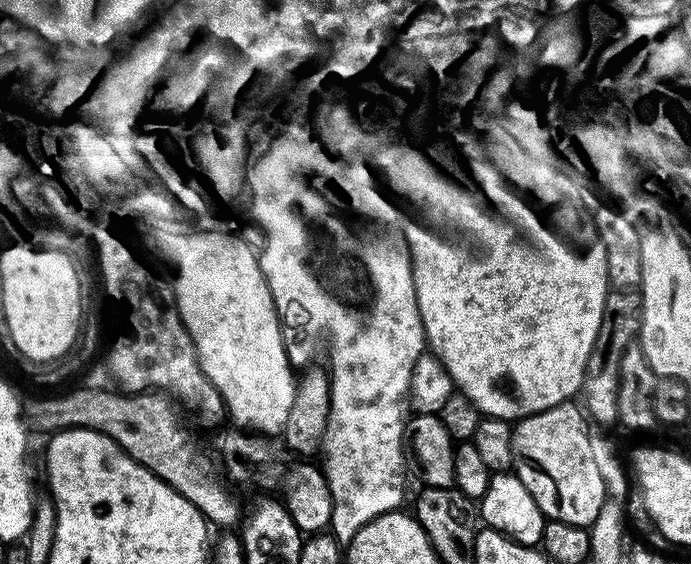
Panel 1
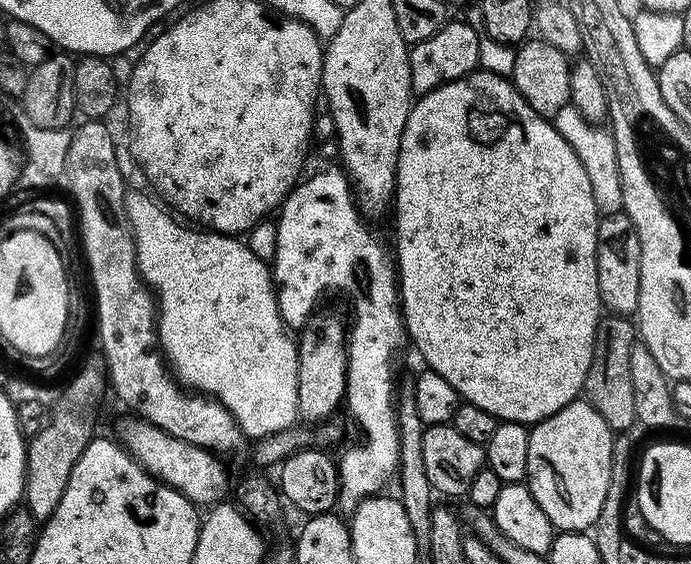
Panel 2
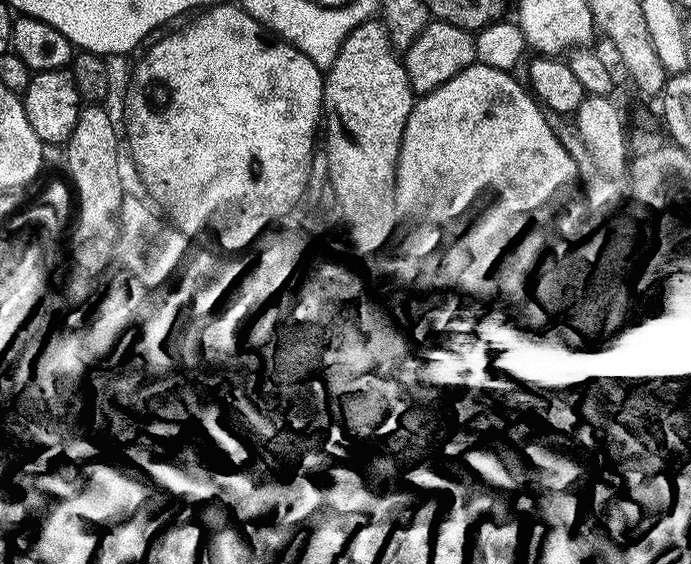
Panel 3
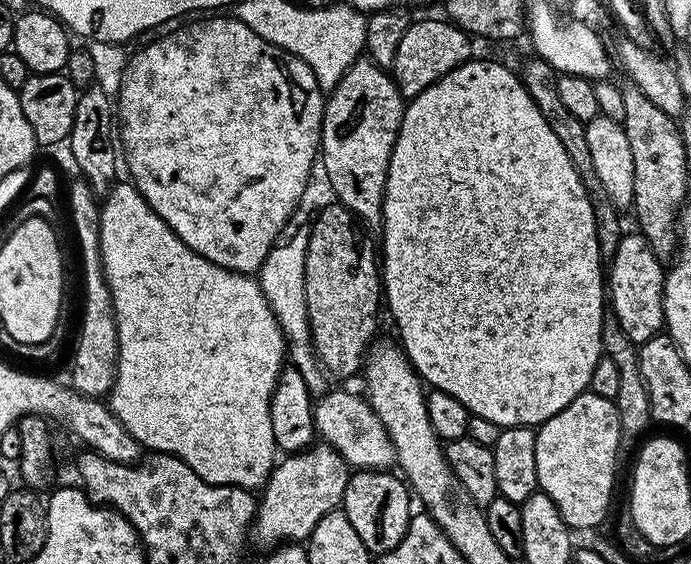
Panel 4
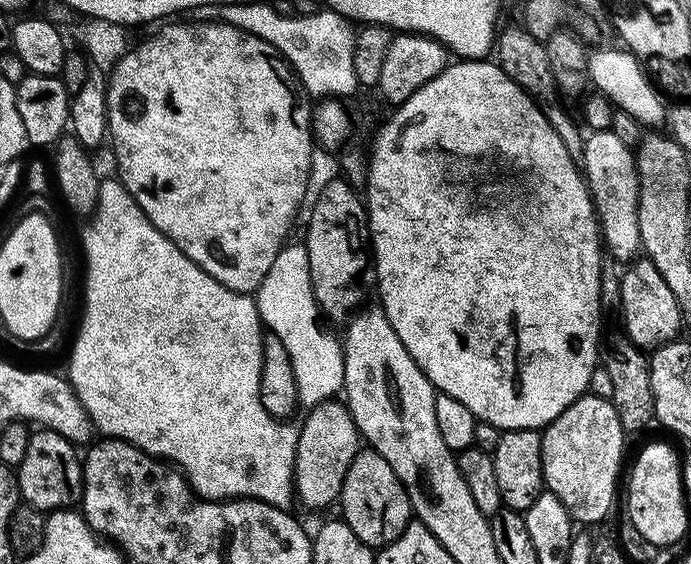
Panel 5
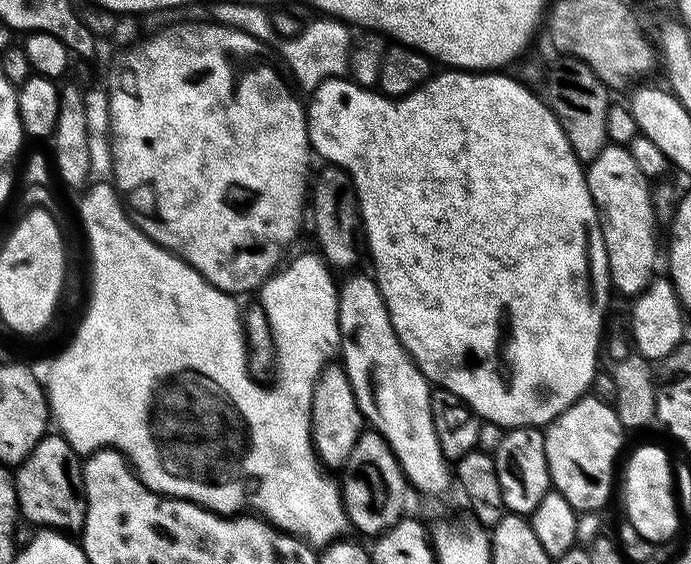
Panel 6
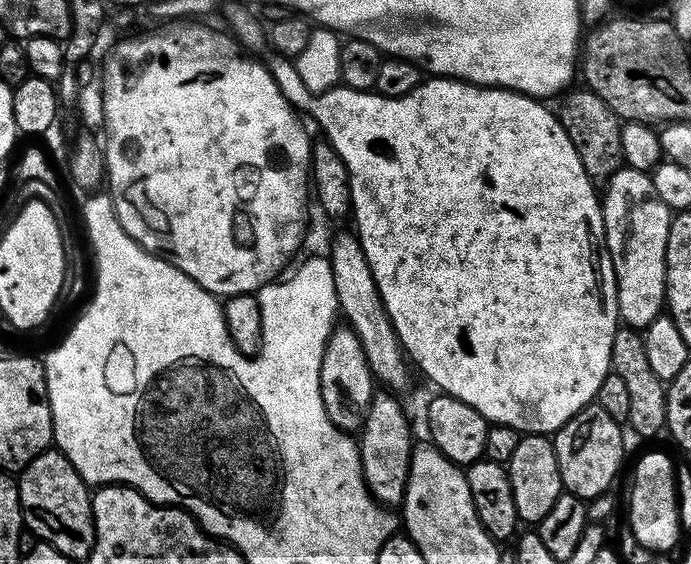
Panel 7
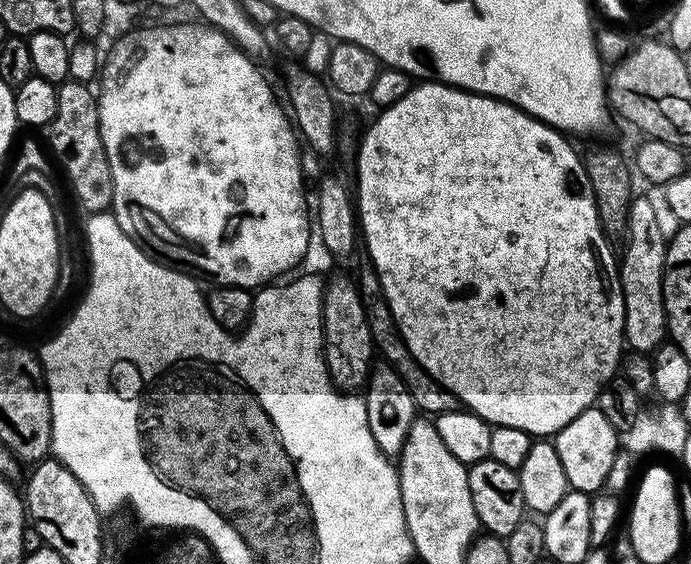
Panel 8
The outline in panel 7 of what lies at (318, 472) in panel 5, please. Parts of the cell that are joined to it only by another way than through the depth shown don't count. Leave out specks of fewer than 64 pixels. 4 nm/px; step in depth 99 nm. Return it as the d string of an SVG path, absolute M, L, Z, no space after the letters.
M347 326L333 327L322 354L320 389L328 417L335 422L336 427L344 429L349 434L355 433L361 427L368 404L374 395L372 384L374 385L374 377L356 331Z

